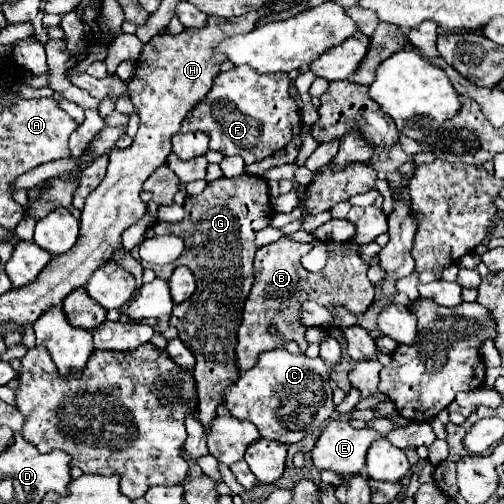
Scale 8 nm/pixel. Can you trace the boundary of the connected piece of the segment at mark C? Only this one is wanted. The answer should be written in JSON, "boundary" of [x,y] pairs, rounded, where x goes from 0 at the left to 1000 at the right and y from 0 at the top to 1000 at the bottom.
{"boundary":[[[571,694],[524,698],[508,726],[476,742],[476,750],[448,770],[448,810],[476,833],[496,833],[520,869],[583,881],[611,861],[627,861],[663,817],[651,726],[639,710],[611,710],[607,702],[575,702]]]}

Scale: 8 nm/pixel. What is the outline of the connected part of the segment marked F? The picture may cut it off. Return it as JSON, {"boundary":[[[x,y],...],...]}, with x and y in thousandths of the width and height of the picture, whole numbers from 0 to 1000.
{"boundary":[[[472,131],[460,135],[452,143],[440,143],[429,151],[421,179],[413,183],[409,198],[401,198],[361,242],[361,262],[381,262],[381,258],[397,258],[409,262],[421,274],[421,298],[433,298],[440,310],[480,310],[488,317],[488,325],[504,325],[516,321],[532,310],[540,310],[544,302],[552,302],[556,294],[563,294],[583,266],[595,262],[595,222],[587,202],[575,194],[571,187],[571,151],[563,143],[548,143],[548,147],[512,147],[500,143],[496,131]]]}

